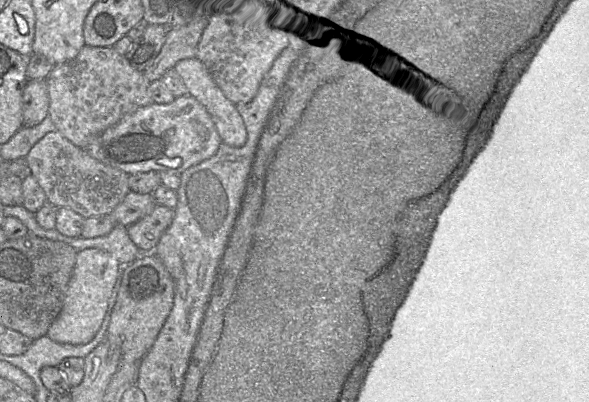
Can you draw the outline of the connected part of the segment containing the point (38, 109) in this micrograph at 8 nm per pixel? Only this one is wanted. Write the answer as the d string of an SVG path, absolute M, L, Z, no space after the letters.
M46 79L28 80L22 92L23 126L32 127L49 114Z

